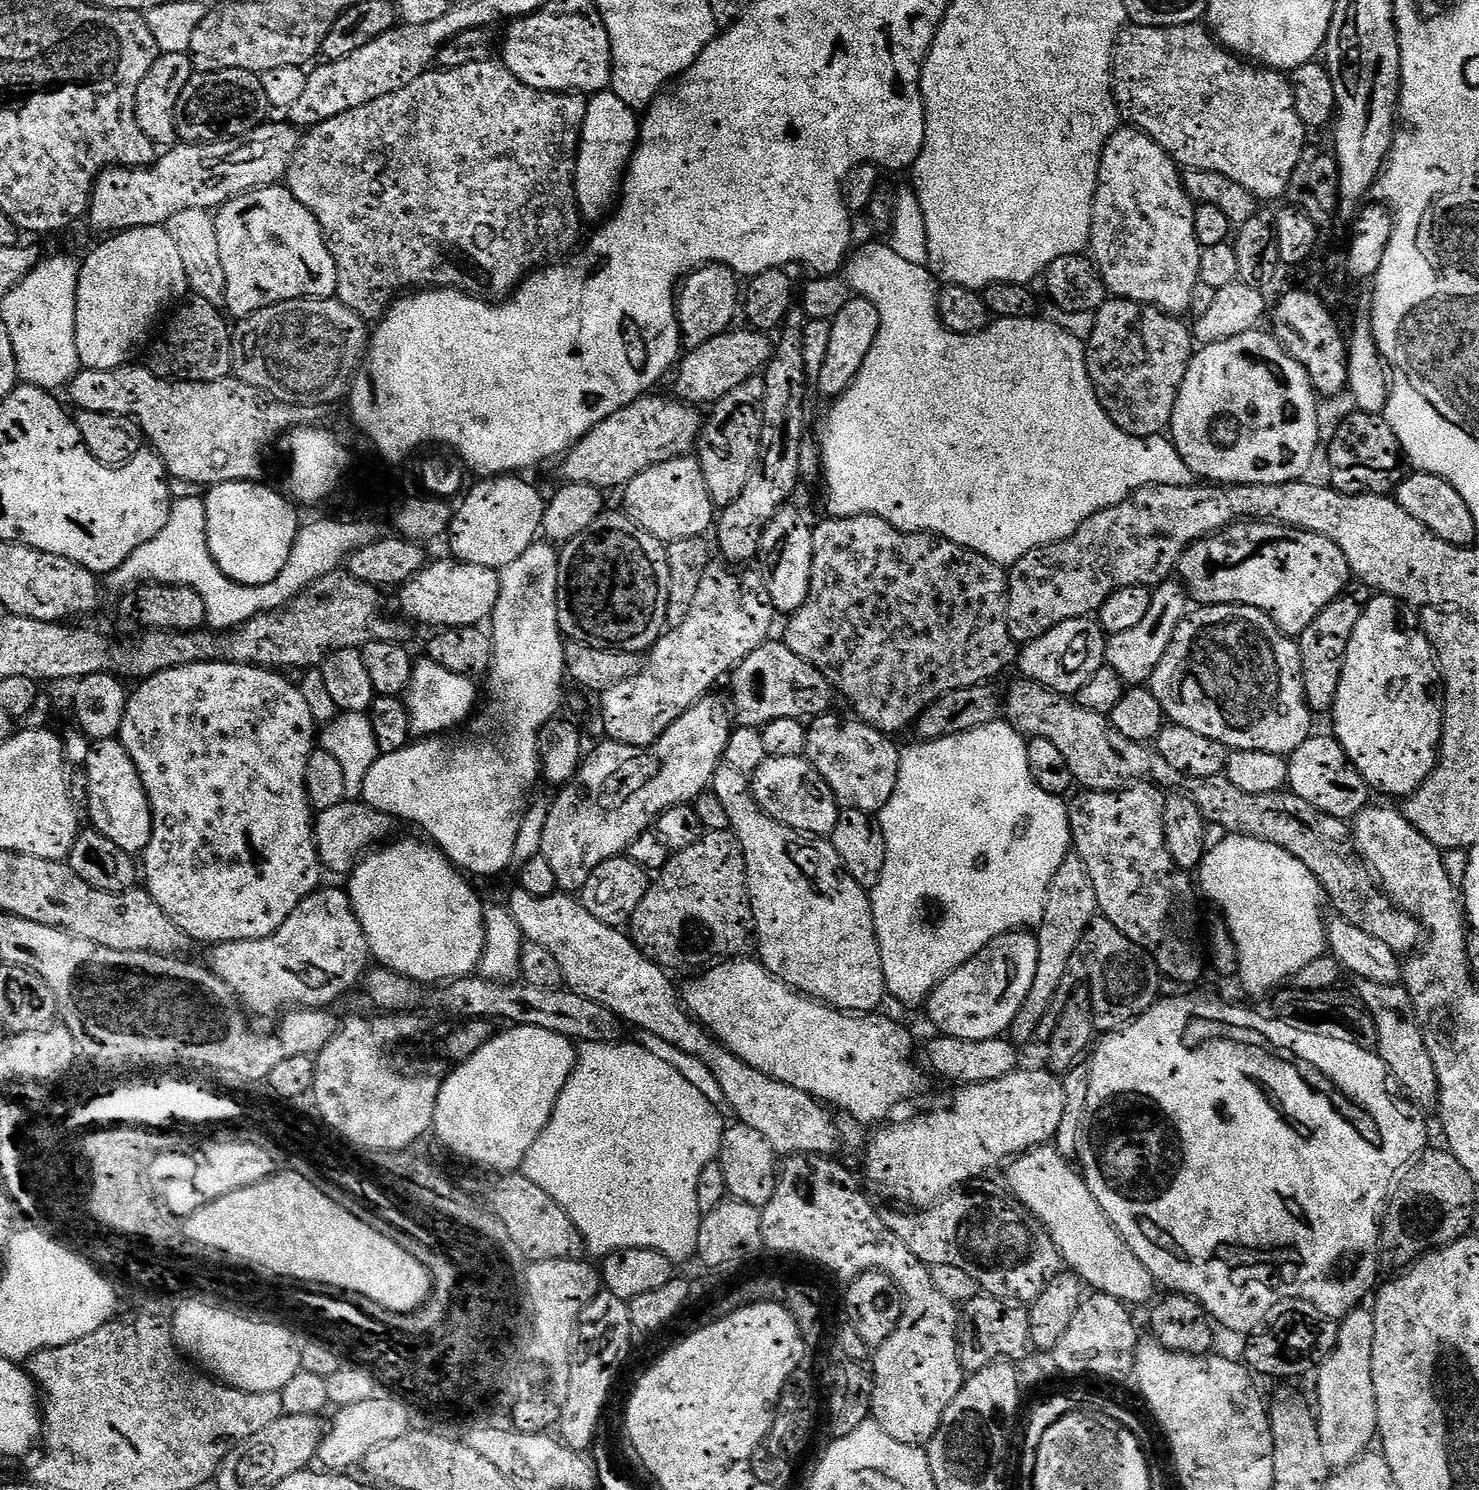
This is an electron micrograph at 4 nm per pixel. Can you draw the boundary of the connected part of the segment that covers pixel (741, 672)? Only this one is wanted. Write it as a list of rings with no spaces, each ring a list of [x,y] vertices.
[[[775,638],[765,640],[762,646],[758,646],[758,650],[751,652],[742,663],[736,665],[731,673],[732,704],[730,703],[730,708],[735,719],[745,728],[763,729],[764,725],[778,718],[806,720],[825,715],[831,709],[829,707],[832,704],[834,688],[828,677],[816,665],[790,650],[787,644],[779,639],[776,640]]]

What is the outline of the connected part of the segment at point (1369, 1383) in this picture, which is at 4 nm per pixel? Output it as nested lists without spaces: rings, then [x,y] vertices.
[[[1367,1307],[1353,1308],[1339,1321],[1340,1333],[1332,1352],[1315,1369],[1316,1425],[1329,1461],[1336,1466],[1347,1466],[1359,1460],[1373,1447],[1378,1433],[1378,1406],[1372,1377],[1372,1343],[1374,1318]]]

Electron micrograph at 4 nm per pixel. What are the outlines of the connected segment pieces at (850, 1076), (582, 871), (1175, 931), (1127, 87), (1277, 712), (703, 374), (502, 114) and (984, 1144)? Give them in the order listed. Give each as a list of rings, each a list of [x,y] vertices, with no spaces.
[[[748,958],[717,963],[699,973],[699,977],[682,990],[685,1007],[734,1055],[821,1102],[845,1108],[860,1124],[879,1125],[887,1119],[888,1104],[923,1090],[924,1076],[912,1061],[912,1036],[898,1021],[881,1014],[841,1012],[832,1005],[813,1000],[788,987],[766,971],[759,961],[744,959]]]
[[[702,699],[693,708],[686,709],[653,744],[635,748],[629,744],[603,742],[589,756],[587,753],[583,757],[576,775],[557,791],[560,793],[556,800],[554,796],[551,801],[546,826],[542,830],[540,855],[550,862],[561,893],[579,893],[602,862],[625,855],[631,844],[641,839],[647,833],[644,831],[647,828],[649,831],[663,812],[679,804],[692,804],[703,792],[709,791],[712,776],[721,767],[726,742],[734,727],[729,709],[712,699]]]
[[[1133,782],[1114,792],[1081,791],[1068,804],[1068,821],[1075,855],[1088,868],[1097,895],[1099,915],[1109,920],[1126,938],[1141,944],[1165,977],[1180,984],[1192,984],[1204,972],[1200,961],[1200,912],[1196,909],[1198,888],[1187,871],[1177,870],[1166,846],[1164,833],[1165,793],[1152,782]]]
[[[1179,24],[1173,28],[1151,28],[1150,26],[1128,26],[1121,31],[1116,39],[1116,51],[1112,53],[1112,93],[1116,96],[1116,105],[1120,108],[1121,117],[1129,125],[1135,126],[1151,138],[1170,158],[1176,161],[1181,169],[1206,170],[1214,174],[1222,174],[1230,178],[1230,182],[1238,182],[1250,194],[1254,194],[1257,201],[1276,200],[1285,195],[1290,182],[1290,174],[1294,166],[1298,166],[1298,158],[1303,154],[1306,141],[1304,123],[1298,118],[1293,108],[1292,87],[1286,79],[1285,73],[1263,66],[1257,66],[1247,59],[1241,58],[1234,52],[1228,51],[1213,38],[1207,27],[1195,24]]]
[[[1210,604],[1189,611],[1184,621],[1178,626],[1178,630],[1174,630],[1174,638],[1170,642],[1162,662],[1158,662],[1158,666],[1154,670],[1150,687],[1154,698],[1158,698],[1165,717],[1171,723],[1181,724],[1190,730],[1198,730],[1198,734],[1206,734],[1208,738],[1214,738],[1218,742],[1222,742],[1229,750],[1238,748],[1262,750],[1268,754],[1278,754],[1279,756],[1287,757],[1296,747],[1301,746],[1302,742],[1306,742],[1308,737],[1313,735],[1314,732],[1314,728],[1312,728],[1314,713],[1308,707],[1304,697],[1302,658],[1300,657],[1299,643],[1293,637],[1285,636],[1283,632],[1280,632],[1276,623],[1265,612],[1258,610],[1254,606],[1246,606],[1245,604]]]
[[[729,330],[723,332],[718,338],[710,338],[710,342],[691,349],[679,361],[674,372],[675,395],[679,399],[693,406],[705,406],[704,404],[708,403],[711,405],[726,394],[730,394],[734,386],[742,386],[742,382],[753,379],[772,359],[774,344],[771,339],[768,341],[769,337],[765,333],[755,330],[736,331]]]
[[[491,59],[482,62],[470,62],[470,66],[423,72],[421,76],[414,78],[414,82],[410,82],[410,86],[402,86],[402,90],[394,90],[394,94],[386,94],[374,102],[366,102],[366,106],[346,110],[346,114],[338,114],[338,118],[330,118],[326,122],[307,129],[303,133],[300,145],[296,148],[294,158],[288,167],[286,186],[294,194],[294,198],[298,202],[302,202],[302,206],[306,206],[306,210],[310,210],[310,214],[316,219],[318,226],[324,232],[324,244],[330,250],[330,254],[336,263],[336,296],[339,300],[352,312],[357,312],[366,322],[379,321],[380,317],[391,308],[392,301],[397,299],[405,290],[424,290],[429,286],[433,288],[456,288],[460,292],[467,292],[470,296],[483,298],[489,302],[499,302],[511,296],[516,290],[516,285],[529,272],[547,265],[553,258],[559,257],[556,256],[559,252],[570,251],[575,246],[576,239],[580,236],[580,224],[582,225],[580,209],[576,207],[576,152],[580,149],[580,135],[586,118],[587,105],[588,100],[580,94],[534,90],[530,86],[518,82],[518,78],[514,78],[514,74],[510,74],[510,70],[504,63]]]
[[[1043,1067],[1023,1068],[981,1084],[960,1084],[949,1104],[901,1124],[888,1122],[877,1127],[864,1156],[864,1168],[869,1178],[880,1187],[881,1194],[916,1210],[927,1208],[949,1192],[979,1181],[976,1179],[983,1172],[998,1167],[1000,1163],[1003,1165],[1023,1152],[1047,1145],[1055,1137],[1058,1122],[1062,1122],[1064,1081],[1057,1073]]]

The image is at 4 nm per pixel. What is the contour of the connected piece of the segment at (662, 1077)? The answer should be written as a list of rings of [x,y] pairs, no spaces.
[[[609,1042],[607,1044],[585,1043],[579,1049],[576,1057],[576,1069],[570,1074],[562,1094],[552,1111],[552,1117],[547,1126],[542,1130],[538,1142],[530,1146],[530,1154],[526,1154],[522,1165],[522,1175],[530,1178],[534,1186],[542,1186],[562,1210],[578,1226],[584,1239],[584,1247],[589,1253],[593,1252],[597,1258],[603,1258],[611,1252],[621,1252],[627,1248],[649,1248],[666,1254],[674,1262],[693,1259],[697,1255],[696,1243],[698,1242],[699,1228],[702,1214],[698,1210],[698,1174],[706,1170],[706,1166],[719,1157],[720,1143],[724,1137],[726,1121],[723,1120],[721,1109],[716,1108],[702,1096],[697,1087],[692,1086],[667,1062],[662,1062],[657,1055],[650,1054],[639,1042],[633,1044],[620,1044]]]

